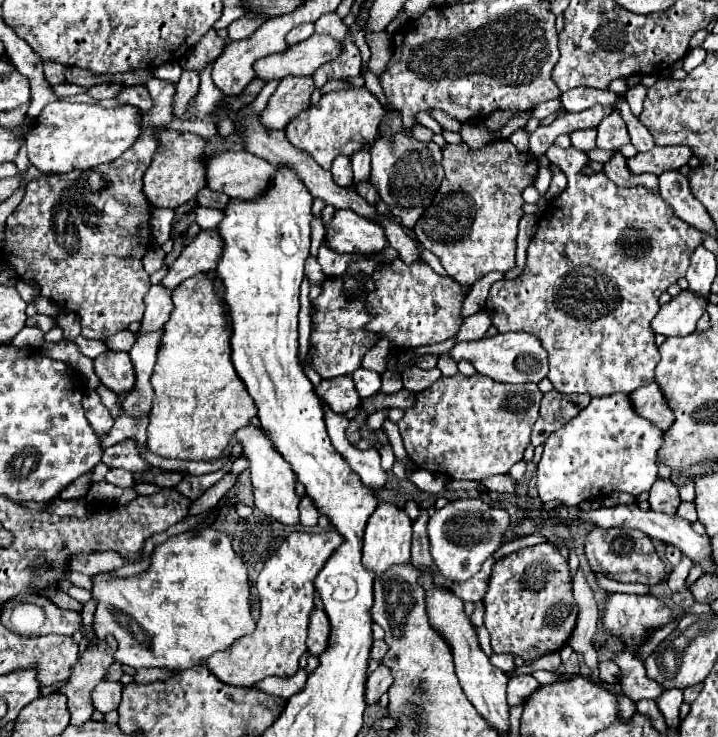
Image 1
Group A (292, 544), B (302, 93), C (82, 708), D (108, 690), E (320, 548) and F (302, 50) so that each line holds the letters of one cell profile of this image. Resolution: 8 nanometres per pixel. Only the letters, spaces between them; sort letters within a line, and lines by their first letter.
A E
B
C
D
F

